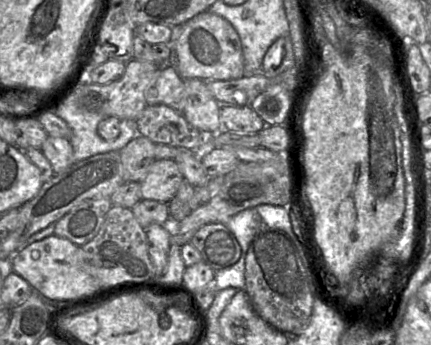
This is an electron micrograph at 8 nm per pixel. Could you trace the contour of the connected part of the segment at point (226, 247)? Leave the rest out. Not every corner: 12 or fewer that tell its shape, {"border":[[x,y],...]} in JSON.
{"border":[[222,223],[202,226],[190,243],[214,271],[234,265],[241,246]]}

